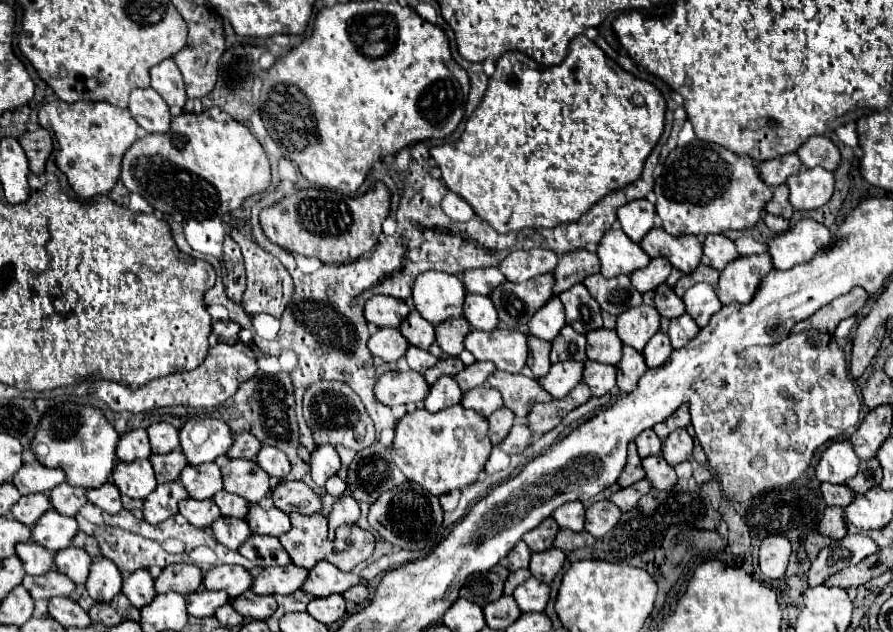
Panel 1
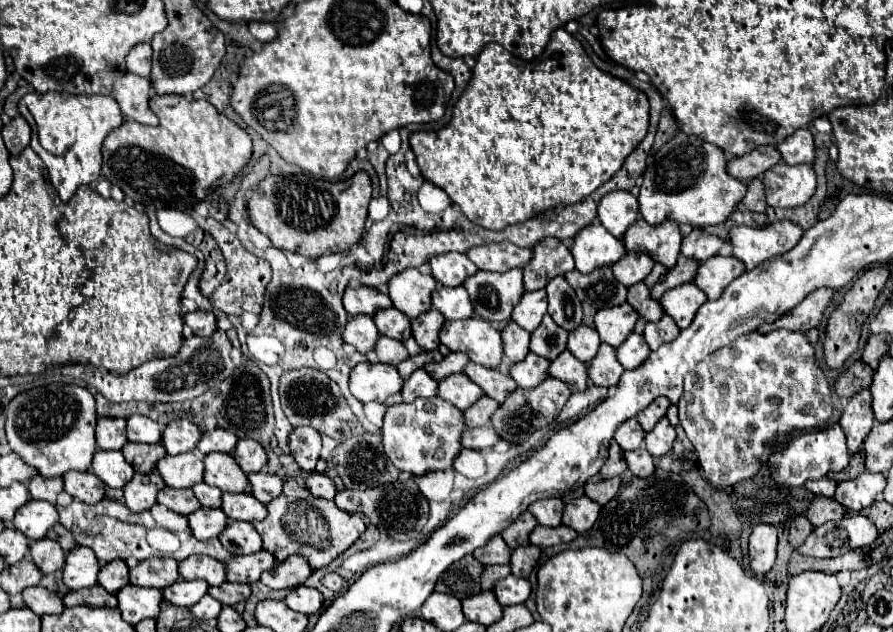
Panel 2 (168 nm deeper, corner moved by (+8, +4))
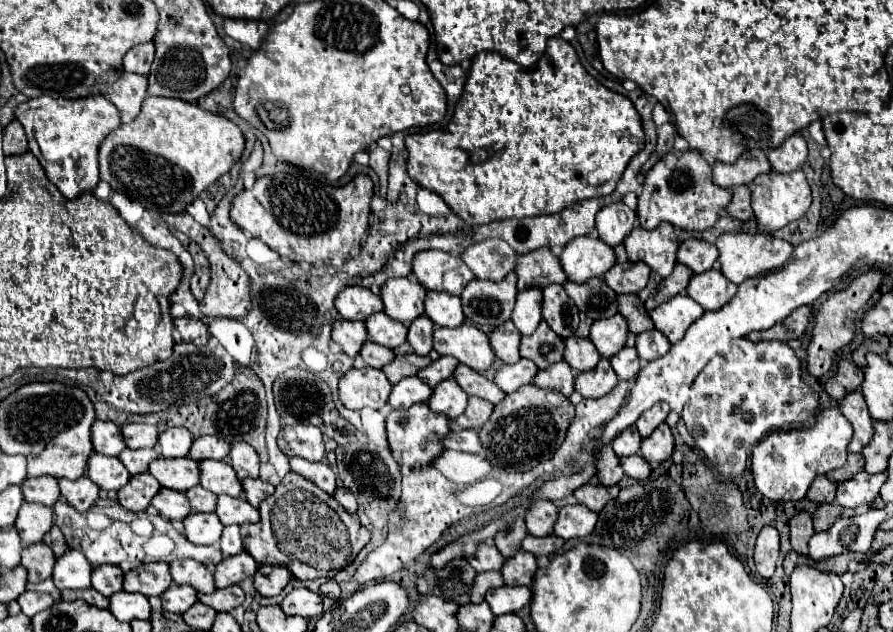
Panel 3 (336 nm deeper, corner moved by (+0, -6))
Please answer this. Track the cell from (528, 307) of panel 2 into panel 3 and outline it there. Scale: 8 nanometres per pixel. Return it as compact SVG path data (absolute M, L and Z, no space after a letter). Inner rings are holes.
M527 289L517 295L517 305L513 309L511 321L519 329L521 335L533 335L533 331L543 321L541 317L541 291Z

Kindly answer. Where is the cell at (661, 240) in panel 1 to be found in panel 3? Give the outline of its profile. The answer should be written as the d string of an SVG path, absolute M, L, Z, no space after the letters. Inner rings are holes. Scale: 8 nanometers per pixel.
M661 223L653 231L635 227L631 235L623 241L623 245L625 245L629 261L647 263L663 279L671 275L677 263L679 239L673 231L673 225L669 223Z

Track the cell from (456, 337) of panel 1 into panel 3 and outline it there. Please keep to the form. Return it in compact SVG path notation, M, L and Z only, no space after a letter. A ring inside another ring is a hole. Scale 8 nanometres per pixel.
M421 315L411 323L407 343L415 349L417 355L429 355L429 351L433 349L433 329L435 323L429 323L427 315Z

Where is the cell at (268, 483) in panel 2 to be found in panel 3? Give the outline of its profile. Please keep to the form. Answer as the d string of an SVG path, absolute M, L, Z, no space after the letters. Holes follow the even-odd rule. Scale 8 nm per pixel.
M243 479L243 491L247 495L247 501L253 505L253 507L259 507L259 503L263 499L267 499L269 495L273 495L275 487L267 481L261 481L261 479Z

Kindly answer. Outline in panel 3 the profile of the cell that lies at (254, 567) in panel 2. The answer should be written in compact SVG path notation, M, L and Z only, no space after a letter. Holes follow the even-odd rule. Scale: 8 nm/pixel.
M249 553L227 557L215 569L215 585L219 589L231 587L247 577L253 577L257 571L259 571L259 563Z

